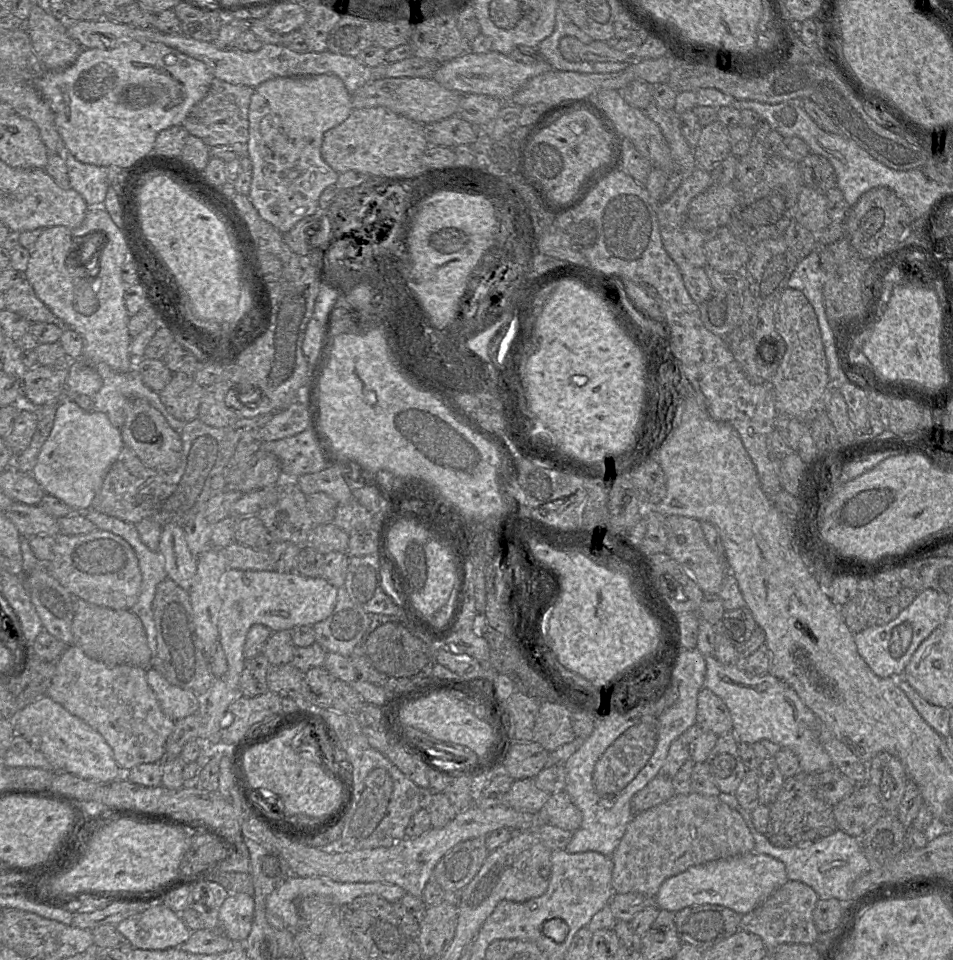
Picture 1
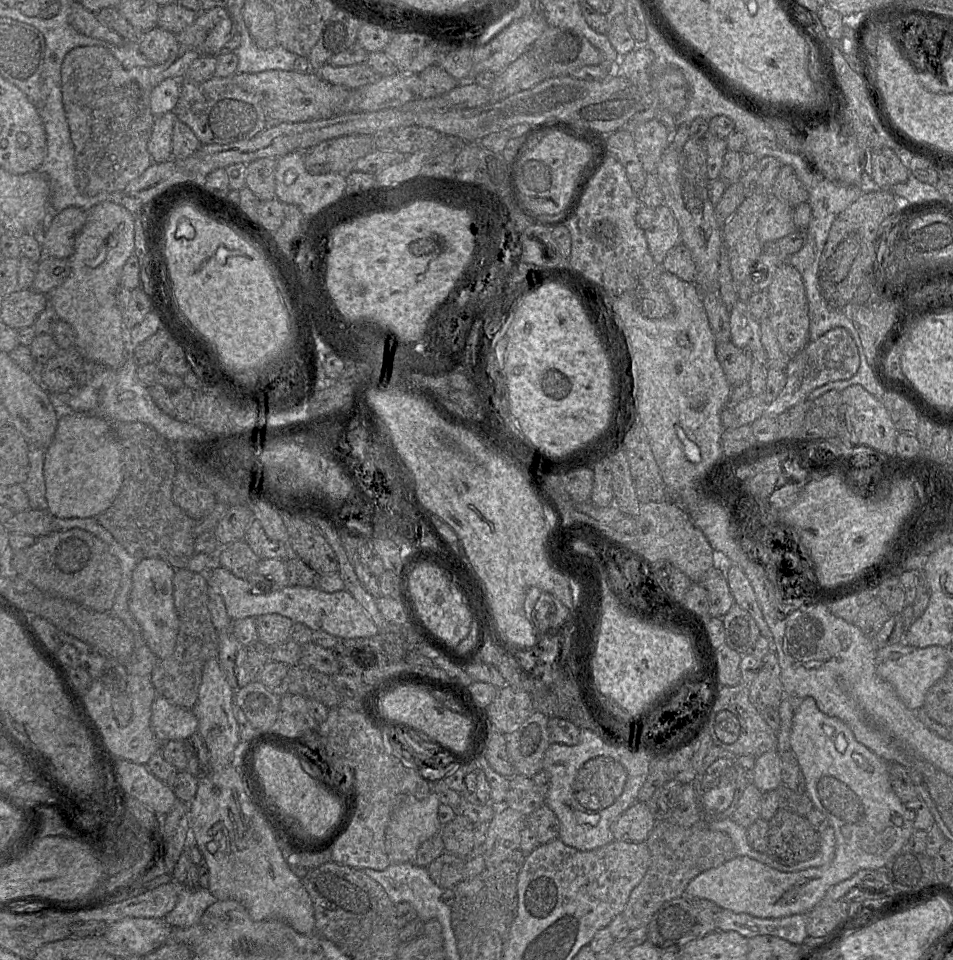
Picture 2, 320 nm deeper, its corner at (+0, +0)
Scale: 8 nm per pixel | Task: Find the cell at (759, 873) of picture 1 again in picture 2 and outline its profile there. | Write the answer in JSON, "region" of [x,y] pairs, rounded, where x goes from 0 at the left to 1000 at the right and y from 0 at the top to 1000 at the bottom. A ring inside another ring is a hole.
{"region":[[[851,726],[834,735],[829,764],[830,782],[843,805],[846,826],[853,840],[869,853],[876,868],[877,883],[874,895],[860,903],[837,908],[820,908],[784,892],[769,895],[735,909],[723,919],[718,933],[737,935],[750,941],[757,948],[782,951],[795,956],[821,956],[845,952],[857,944],[875,922],[893,915],[907,905],[928,906],[930,900],[946,885],[959,868],[960,847],[951,842],[936,822],[932,795],[901,774],[892,757],[884,750],[859,740]]]}

